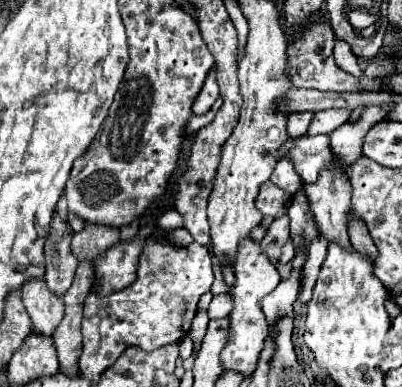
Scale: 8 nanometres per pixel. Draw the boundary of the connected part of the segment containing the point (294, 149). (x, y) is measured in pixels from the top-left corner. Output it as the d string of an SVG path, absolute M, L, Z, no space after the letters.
M328 135L300 137L288 139L278 149L278 159L286 157L292 161L296 173L304 183L314 183L318 171L326 167L326 163L334 163L334 155L330 155L330 147L326 147Z

